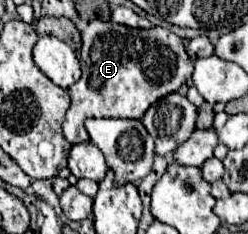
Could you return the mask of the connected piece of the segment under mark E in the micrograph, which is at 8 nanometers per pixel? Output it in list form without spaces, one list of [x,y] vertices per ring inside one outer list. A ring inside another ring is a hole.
[[[92,20],[82,30],[80,64],[82,64],[82,78],[68,88],[72,96],[72,106],[64,120],[64,136],[70,144],[88,142],[88,132],[84,130],[86,118],[138,118],[140,120],[144,112],[152,106],[152,102],[160,100],[170,92],[176,92],[192,76],[194,70],[194,64],[184,48],[184,40],[174,32],[158,26],[152,26],[148,30],[138,30],[138,28],[128,28],[102,20]]]

